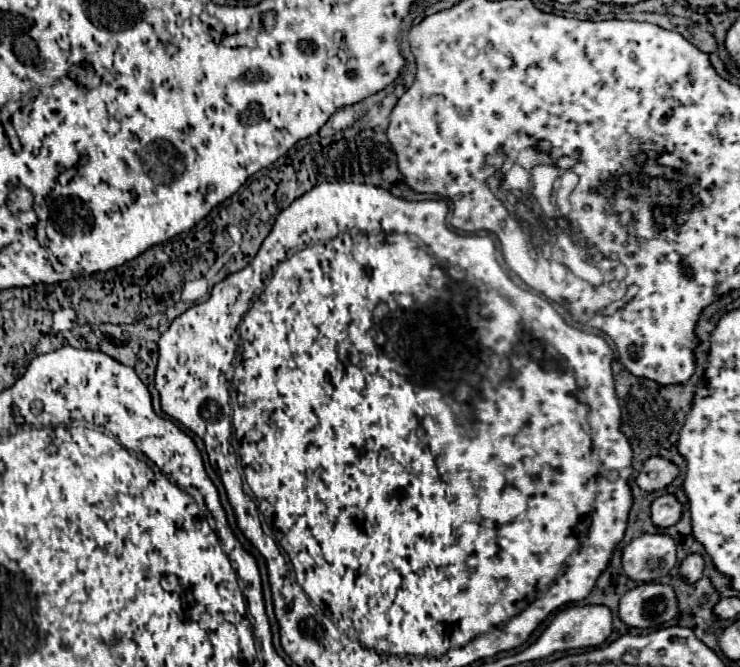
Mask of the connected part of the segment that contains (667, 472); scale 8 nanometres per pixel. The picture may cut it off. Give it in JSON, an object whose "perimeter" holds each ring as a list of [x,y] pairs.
{"perimeter":[[[652,457],[644,463],[636,483],[640,485],[640,489],[644,491],[658,491],[664,489],[666,485],[670,485],[676,477],[678,477],[680,469],[676,463],[668,461],[668,459],[660,459],[660,457]]]}

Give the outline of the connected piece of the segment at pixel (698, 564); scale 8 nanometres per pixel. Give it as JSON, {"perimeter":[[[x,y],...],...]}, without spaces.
{"perimeter":[[[694,553],[694,555],[688,555],[682,565],[680,565],[680,575],[688,581],[688,583],[696,583],[700,577],[702,577],[702,571],[704,571],[704,557]]]}

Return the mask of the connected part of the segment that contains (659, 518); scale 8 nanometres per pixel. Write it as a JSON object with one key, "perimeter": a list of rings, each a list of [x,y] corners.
{"perimeter":[[[662,495],[652,501],[650,513],[652,513],[652,523],[656,527],[670,527],[678,523],[682,515],[682,503],[674,495]]]}

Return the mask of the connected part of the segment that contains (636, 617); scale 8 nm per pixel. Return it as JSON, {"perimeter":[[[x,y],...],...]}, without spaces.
{"perimeter":[[[642,583],[620,599],[618,615],[624,623],[638,629],[658,629],[678,613],[676,593],[670,585]]]}

